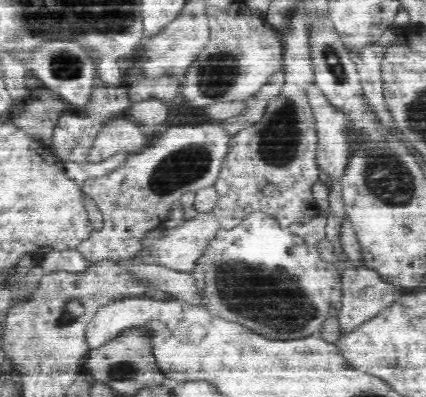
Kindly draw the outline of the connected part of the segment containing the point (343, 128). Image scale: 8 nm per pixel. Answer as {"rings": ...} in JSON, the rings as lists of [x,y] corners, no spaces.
{"rings":[[[313,85],[307,87],[307,99],[316,123],[318,147],[315,157],[319,175],[326,184],[339,182],[346,174],[351,158],[357,151],[367,147],[367,143],[369,143],[368,135],[362,129],[354,129],[352,121],[351,127],[349,127],[349,119],[341,119],[341,109],[331,107],[329,101],[325,101],[325,95],[321,91],[313,91]]]}

